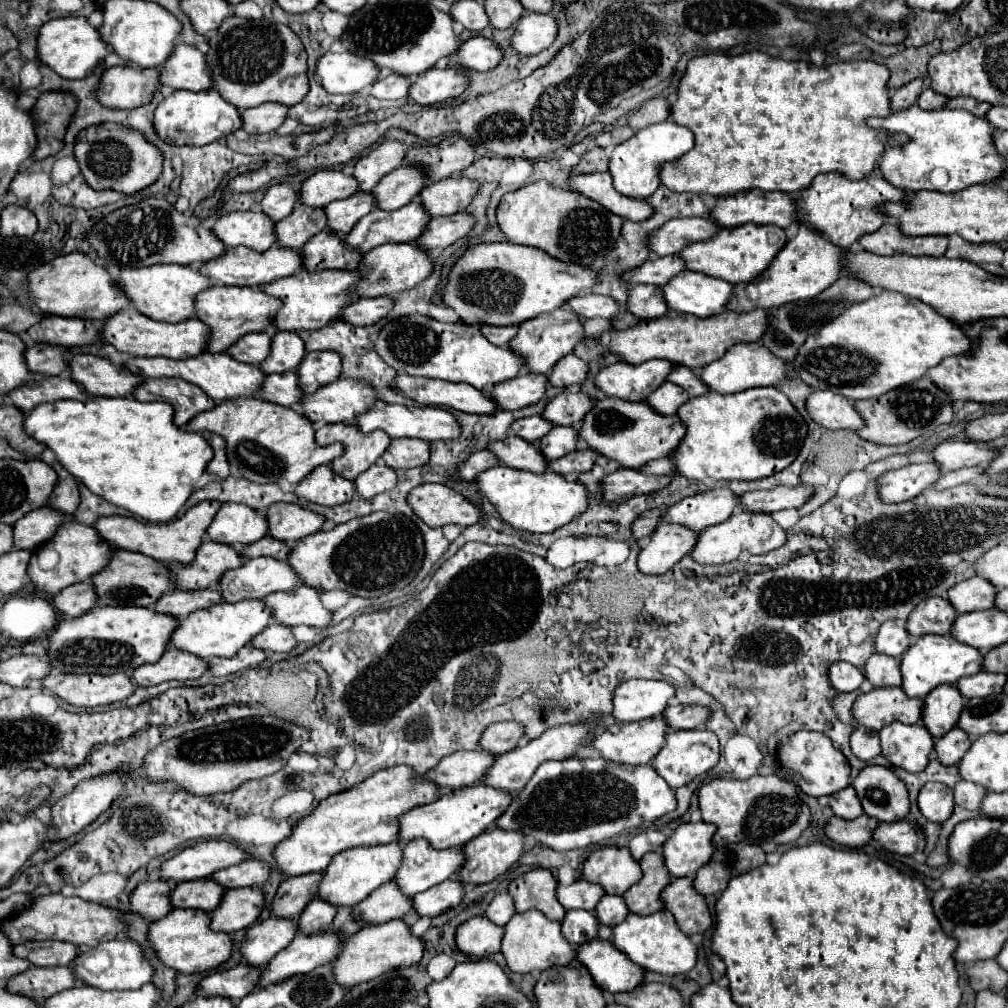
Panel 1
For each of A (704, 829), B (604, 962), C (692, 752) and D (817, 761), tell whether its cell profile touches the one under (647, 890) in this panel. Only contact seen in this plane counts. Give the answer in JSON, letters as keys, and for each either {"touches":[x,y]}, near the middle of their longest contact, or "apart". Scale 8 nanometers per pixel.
{"A":{"touches":[665,865]},"B":"apart","C":"apart","D":"apart"}

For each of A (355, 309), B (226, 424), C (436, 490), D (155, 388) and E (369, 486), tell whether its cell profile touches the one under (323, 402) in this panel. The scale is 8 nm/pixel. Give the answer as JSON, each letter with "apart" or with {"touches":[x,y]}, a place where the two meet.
{"A":"apart","B":{"touches":[304,416]},"C":"apart","D":"apart","E":"apart"}

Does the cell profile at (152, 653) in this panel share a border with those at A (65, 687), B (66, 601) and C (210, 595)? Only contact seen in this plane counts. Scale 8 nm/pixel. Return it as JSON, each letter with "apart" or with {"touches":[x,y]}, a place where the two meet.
{"A":{"touches":[100,674]},"B":{"touches":[79,615]},"C":{"touches":[164,613]}}

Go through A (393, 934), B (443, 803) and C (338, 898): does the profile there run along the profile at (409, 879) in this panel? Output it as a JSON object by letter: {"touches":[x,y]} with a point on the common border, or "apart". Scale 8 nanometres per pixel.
{"A":"apart","B":{"touches":[431,845]},"C":{"touches":[401,862]}}

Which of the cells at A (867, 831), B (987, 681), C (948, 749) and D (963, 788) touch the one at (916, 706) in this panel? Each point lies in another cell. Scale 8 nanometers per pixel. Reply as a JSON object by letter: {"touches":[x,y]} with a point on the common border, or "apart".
{"A":"apart","B":"apart","C":"apart","D":"apart"}

